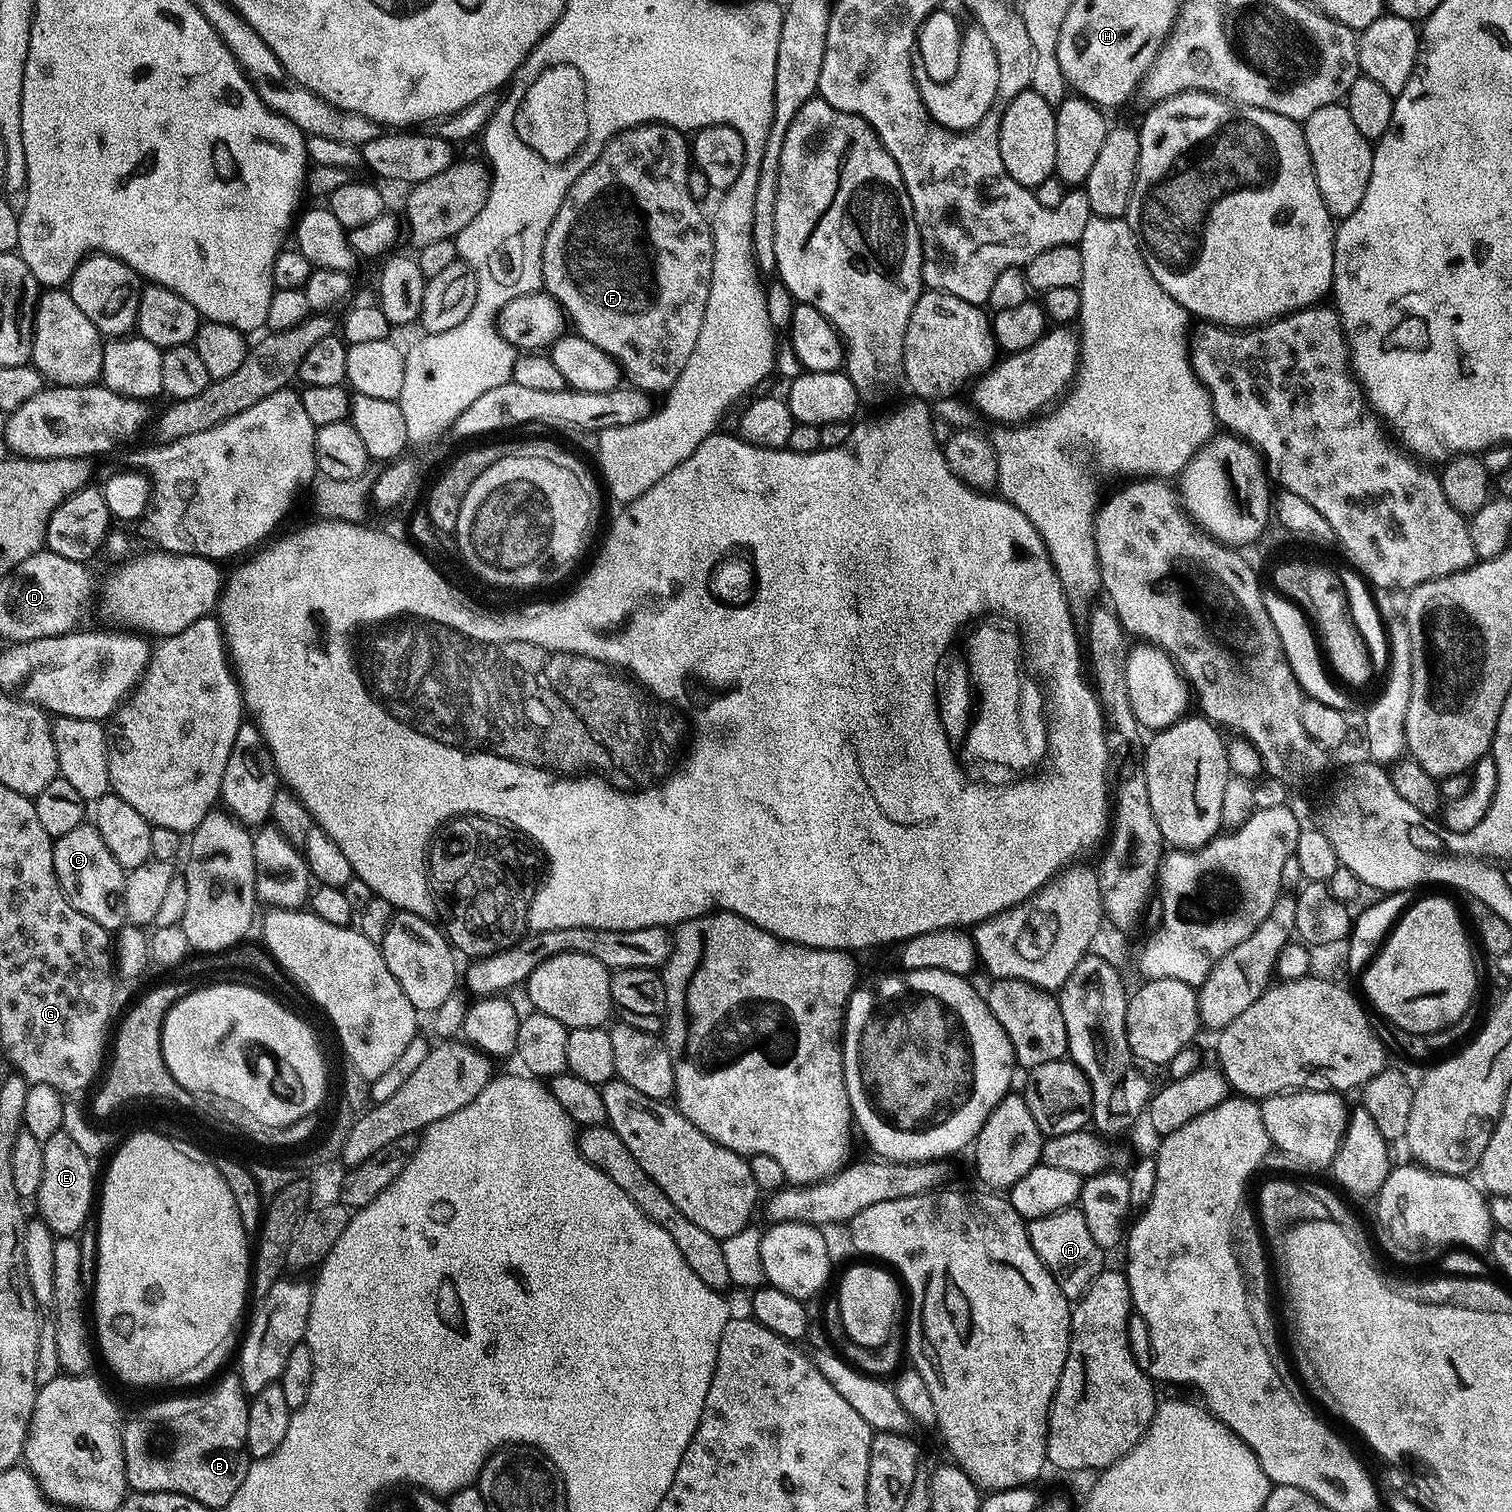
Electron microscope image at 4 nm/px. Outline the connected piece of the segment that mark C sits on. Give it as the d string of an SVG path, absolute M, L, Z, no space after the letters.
M82 822L70 834L62 834L55 837L52 845L52 869L56 880L60 883L68 905L81 912L98 926L109 930L121 927L122 916L112 905L112 896L119 897L124 886L125 869L106 851L103 840L100 839L99 829L88 822Z

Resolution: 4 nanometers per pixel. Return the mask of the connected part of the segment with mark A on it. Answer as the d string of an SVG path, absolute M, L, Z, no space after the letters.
M1079 1207L1064 1208L1049 1216L1027 1221L1028 1237L1042 1262L1050 1270L1050 1274L1058 1282L1062 1294L1069 1302L1075 1302L1083 1296L1085 1290L1098 1278L1098 1274L1106 1267L1105 1249L1094 1242L1093 1235L1086 1224Z

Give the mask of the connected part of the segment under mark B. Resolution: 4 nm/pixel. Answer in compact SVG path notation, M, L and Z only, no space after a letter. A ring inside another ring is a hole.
M236 1374L224 1376L210 1387L193 1391L193 1396L164 1394L161 1400L144 1404L129 1416L127 1413L122 1439L132 1492L182 1494L202 1502L209 1510L223 1510L234 1498L234 1490L242 1486L250 1463L246 1442L250 1396Z

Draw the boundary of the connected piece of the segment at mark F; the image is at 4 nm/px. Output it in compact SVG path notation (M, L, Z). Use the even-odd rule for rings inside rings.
M640 124L637 128L612 137L600 149L596 161L572 183L554 222L544 234L544 283L543 291L553 296L564 309L565 317L582 338L594 342L606 354L619 360L623 375L630 379L631 387L649 394L667 393L672 383L680 376L686 358L696 345L700 327L704 321L704 307L708 301L708 280L712 277L712 234L709 221L700 213L692 188L688 185L688 164L690 168L690 140L680 129L669 124Z

